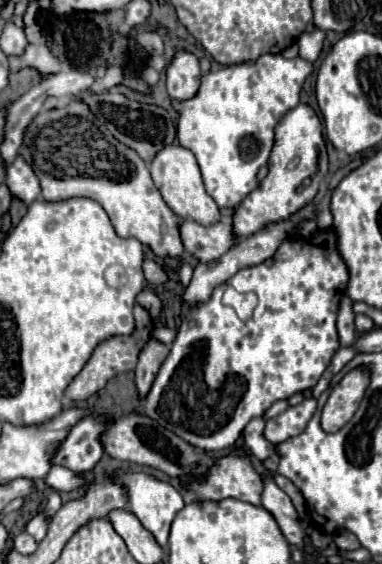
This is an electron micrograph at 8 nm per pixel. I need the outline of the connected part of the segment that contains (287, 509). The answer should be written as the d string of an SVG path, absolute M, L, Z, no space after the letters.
M262 475L264 481L264 491L262 491L262 507L272 513L276 519L282 535L288 539L290 545L302 547L304 541L304 531L300 527L298 513L290 501L290 497L276 485L276 481L268 475Z

